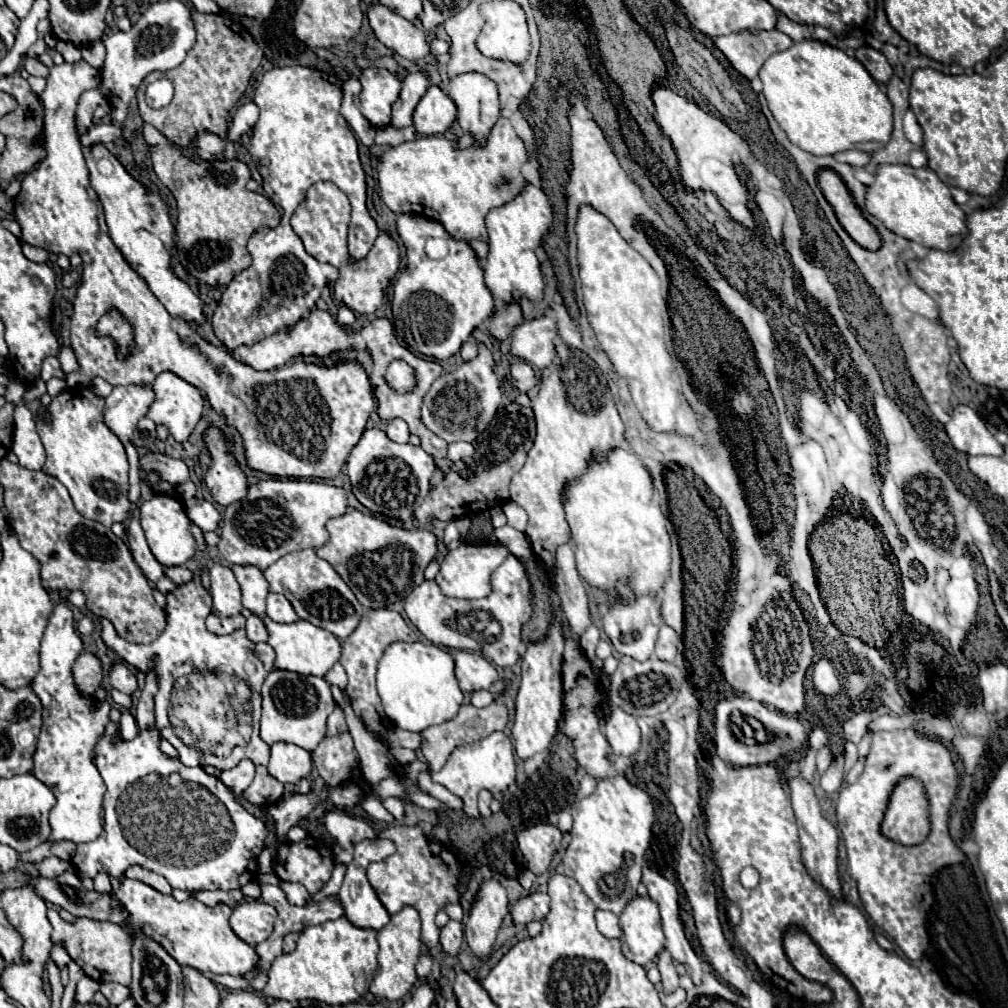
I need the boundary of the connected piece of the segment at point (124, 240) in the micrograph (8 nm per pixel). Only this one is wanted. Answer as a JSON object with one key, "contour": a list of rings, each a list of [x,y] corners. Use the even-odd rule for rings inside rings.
{"contour":[[[93,145],[91,149],[85,149],[87,169],[91,173],[91,187],[99,195],[99,201],[105,211],[105,221],[109,227],[109,237],[123,253],[125,261],[131,265],[133,271],[139,273],[141,279],[149,285],[153,295],[165,305],[165,309],[171,313],[171,317],[183,319],[193,327],[199,327],[205,321],[203,303],[201,299],[191,291],[191,287],[181,281],[171,271],[170,247],[173,245],[173,225],[169,221],[165,203],[159,195],[151,195],[145,191],[141,183],[137,183],[123,165],[105,149],[105,145]],[[101,159],[107,159],[113,165],[113,173],[103,175],[97,167]]]}

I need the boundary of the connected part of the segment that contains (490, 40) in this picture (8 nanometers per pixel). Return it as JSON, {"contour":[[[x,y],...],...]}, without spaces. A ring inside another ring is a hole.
{"contour":[[[489,1],[483,5],[483,15],[487,23],[477,41],[479,51],[493,59],[525,61],[531,43],[523,9],[513,1]]]}

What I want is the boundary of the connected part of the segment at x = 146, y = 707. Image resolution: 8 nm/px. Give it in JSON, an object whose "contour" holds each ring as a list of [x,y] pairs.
{"contour":[[[151,669],[151,671],[145,673],[145,687],[136,708],[136,710],[138,710],[139,735],[137,735],[133,741],[129,741],[129,743],[123,741],[123,743],[119,743],[119,745],[113,745],[111,739],[107,739],[107,729],[105,729],[105,737],[103,737],[103,739],[99,741],[99,745],[95,747],[95,765],[97,765],[97,769],[99,769],[99,773],[101,773],[105,785],[107,785],[107,793],[105,793],[105,799],[103,799],[103,831],[99,835],[99,839],[95,839],[95,841],[91,841],[91,843],[81,843],[81,845],[77,845],[77,853],[75,853],[75,857],[73,857],[73,863],[75,863],[77,871],[79,871],[79,877],[83,879],[83,877],[95,877],[97,873],[107,873],[109,877],[117,877],[117,879],[119,879],[119,877],[123,877],[123,873],[127,871],[127,867],[131,867],[131,865],[141,865],[143,869],[149,869],[149,871],[153,871],[153,873],[163,875],[163,877],[169,881],[169,885],[171,885],[173,889],[181,889],[181,891],[187,891],[187,893],[191,893],[191,895],[195,895],[197,891],[203,891],[203,889],[221,889],[221,891],[239,889],[239,887],[243,887],[245,883],[249,883],[249,881],[255,877],[253,871],[257,871],[257,855],[259,855],[261,849],[265,847],[263,841],[265,841],[267,829],[265,829],[265,825],[263,825],[257,817],[253,817],[251,813],[247,813],[247,811],[235,801],[231,789],[227,789],[227,787],[221,783],[219,777],[207,775],[207,773],[203,771],[203,767],[185,767],[181,761],[169,759],[169,757],[159,749],[159,739],[161,739],[161,735],[159,735],[159,729],[155,727],[155,693],[157,693],[157,675],[155,675],[155,671]]]}

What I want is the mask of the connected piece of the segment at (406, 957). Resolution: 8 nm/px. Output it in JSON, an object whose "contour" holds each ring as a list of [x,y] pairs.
{"contour":[[[403,907],[399,913],[391,915],[391,921],[379,931],[379,973],[375,975],[369,991],[383,999],[401,999],[405,997],[415,981],[415,963],[421,955],[421,921],[419,913],[411,907]]]}

